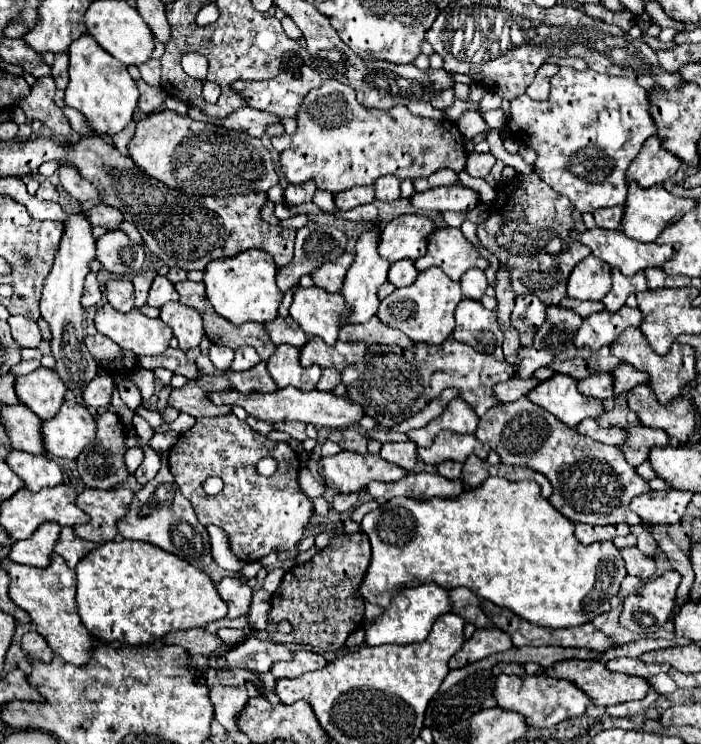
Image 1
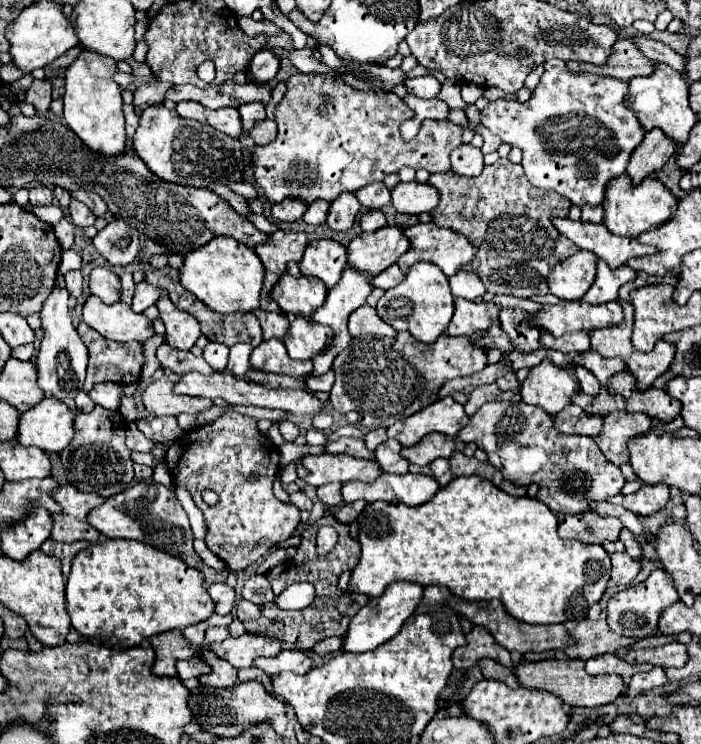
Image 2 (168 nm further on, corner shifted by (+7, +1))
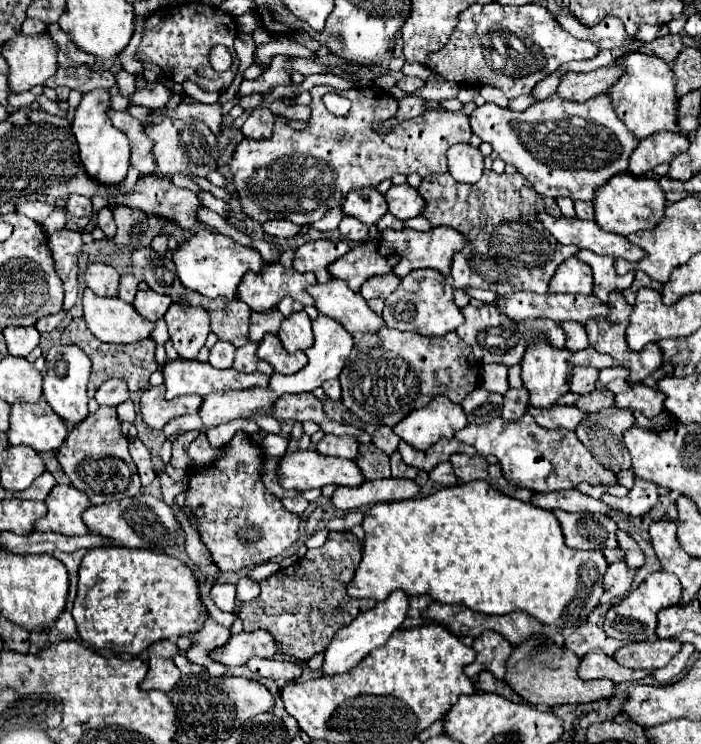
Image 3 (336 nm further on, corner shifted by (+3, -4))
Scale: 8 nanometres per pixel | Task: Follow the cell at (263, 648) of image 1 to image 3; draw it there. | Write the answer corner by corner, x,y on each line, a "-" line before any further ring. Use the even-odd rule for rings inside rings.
254,630
254,632
240,632
230,636
230,640
212,650
210,658
218,660
224,666
242,666
250,658
274,658
276,656
276,644
272,636
264,630

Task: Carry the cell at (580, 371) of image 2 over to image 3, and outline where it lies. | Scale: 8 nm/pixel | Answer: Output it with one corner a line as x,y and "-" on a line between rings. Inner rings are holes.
576,366
568,388
570,388
570,392
576,392
576,394
588,394
588,392
592,392
596,388
594,386
596,380
598,380
598,370
596,368

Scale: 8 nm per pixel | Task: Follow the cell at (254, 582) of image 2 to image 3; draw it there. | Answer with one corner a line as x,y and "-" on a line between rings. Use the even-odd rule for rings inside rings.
248,576
240,578
240,580
238,580
238,584
236,584
236,598
238,598
240,602
248,602
248,600
256,598
256,594
258,594
258,592
260,592
258,582
254,582
254,580
252,580
252,578
248,578

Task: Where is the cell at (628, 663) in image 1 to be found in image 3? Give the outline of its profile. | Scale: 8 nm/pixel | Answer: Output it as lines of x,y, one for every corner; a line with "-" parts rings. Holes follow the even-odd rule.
602,650
588,652
578,664
578,676
582,680
610,678
614,684
620,684
620,682
638,682
648,674
650,670
628,670
620,666
612,656
606,656

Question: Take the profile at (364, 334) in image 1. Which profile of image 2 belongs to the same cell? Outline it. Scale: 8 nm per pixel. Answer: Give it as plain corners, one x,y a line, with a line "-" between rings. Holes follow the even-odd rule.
364,305
356,309
350,319
348,319
348,331
352,337
360,335
384,335
384,337
396,337
396,329
392,329
388,323
384,323
378,315
376,309
370,305

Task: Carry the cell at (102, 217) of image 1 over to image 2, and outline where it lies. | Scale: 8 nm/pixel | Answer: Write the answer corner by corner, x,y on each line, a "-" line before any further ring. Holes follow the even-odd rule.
70,201
68,211
70,211
72,223
74,223
76,227
82,227
82,229
84,229
84,227
94,225
94,221
96,221
96,215
94,215
84,203
80,203
80,201

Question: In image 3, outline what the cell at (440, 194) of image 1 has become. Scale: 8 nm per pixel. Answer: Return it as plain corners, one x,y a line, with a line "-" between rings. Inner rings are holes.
402,184
402,186
392,186
386,194
384,194
386,202
388,202
388,212
394,214
398,220
408,220
420,214
420,210
424,208
424,200
420,198
418,190

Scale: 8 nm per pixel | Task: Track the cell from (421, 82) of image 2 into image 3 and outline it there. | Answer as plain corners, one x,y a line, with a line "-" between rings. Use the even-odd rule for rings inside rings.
404,76
402,80
398,80
396,82
396,86
400,88
400,90
404,90
404,92
416,92
418,88
422,88
424,86
424,80
422,78
418,78
418,76

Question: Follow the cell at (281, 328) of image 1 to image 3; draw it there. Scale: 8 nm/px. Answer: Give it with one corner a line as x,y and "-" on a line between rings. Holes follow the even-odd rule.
272,308
272,310
266,310
266,312
252,312
250,314
248,338
258,344
264,338
264,334
268,334
268,332
276,334
282,320
284,320
284,316
278,308

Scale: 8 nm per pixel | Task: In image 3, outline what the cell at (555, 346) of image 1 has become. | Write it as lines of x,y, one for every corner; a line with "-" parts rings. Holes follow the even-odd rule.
562,322
560,324
566,332
566,350
570,352
576,352
576,350
584,350
588,346
588,336
586,336
586,330
580,322

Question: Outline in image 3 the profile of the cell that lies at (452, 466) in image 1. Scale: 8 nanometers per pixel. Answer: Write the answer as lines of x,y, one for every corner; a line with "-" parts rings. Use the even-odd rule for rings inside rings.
440,462
430,472
430,480
434,480
436,484
442,484
442,486
454,486
454,484
458,484
458,478
454,476
454,470
452,470
450,462

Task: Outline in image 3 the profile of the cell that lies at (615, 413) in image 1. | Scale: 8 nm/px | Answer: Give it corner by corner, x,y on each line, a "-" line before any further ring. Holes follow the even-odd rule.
592,390
590,394
582,394
576,400
576,408
584,412
598,412
612,404
614,404
614,394
610,390

